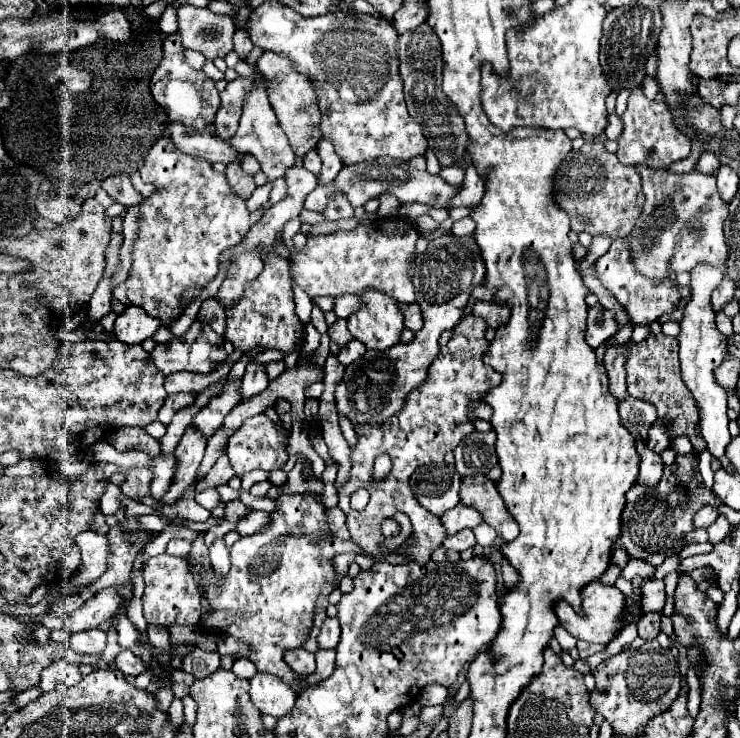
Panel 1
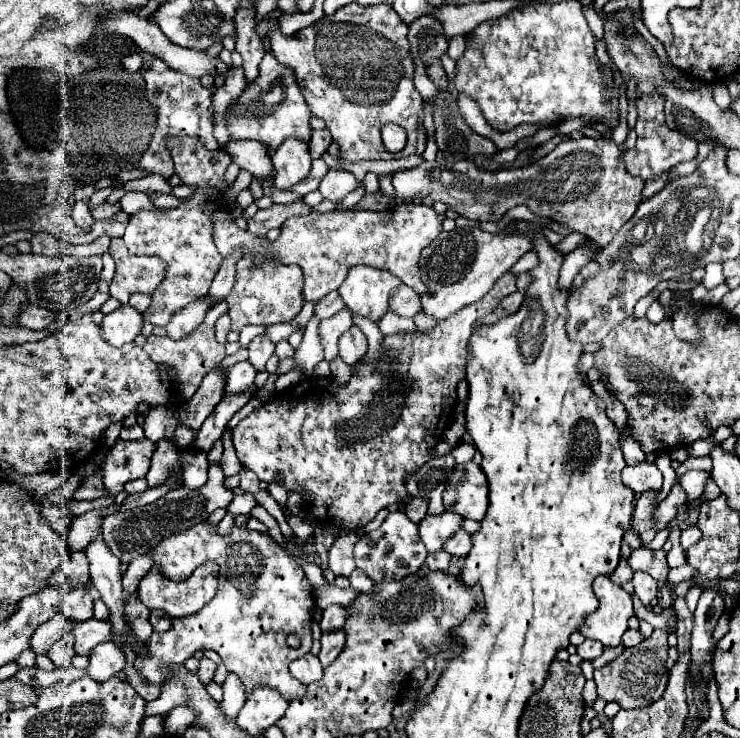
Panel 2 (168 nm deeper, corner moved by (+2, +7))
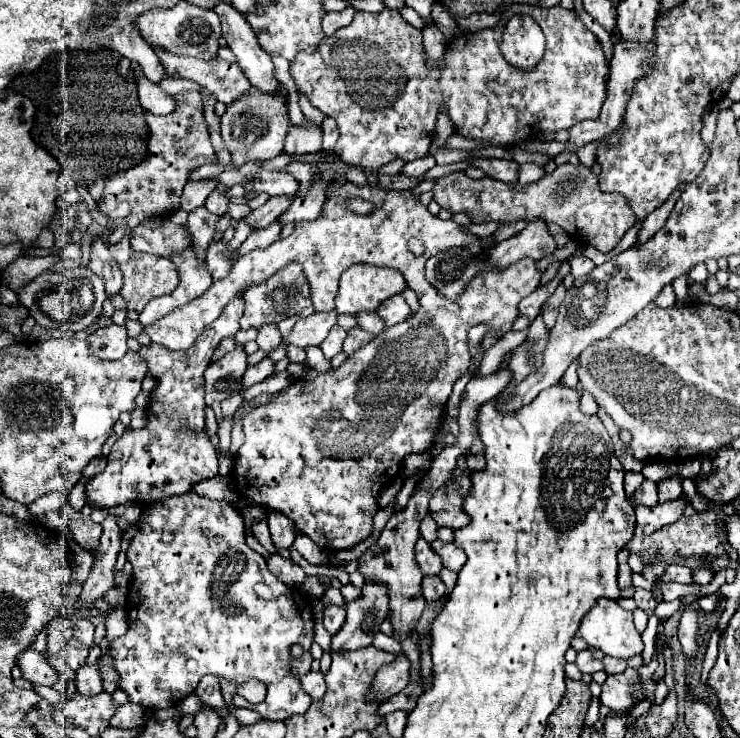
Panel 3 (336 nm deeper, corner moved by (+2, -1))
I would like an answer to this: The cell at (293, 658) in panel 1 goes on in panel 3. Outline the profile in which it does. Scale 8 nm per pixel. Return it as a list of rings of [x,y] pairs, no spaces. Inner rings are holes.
[[[309,672],[301,676],[301,686],[313,700],[319,700],[325,696],[325,678],[321,672]]]

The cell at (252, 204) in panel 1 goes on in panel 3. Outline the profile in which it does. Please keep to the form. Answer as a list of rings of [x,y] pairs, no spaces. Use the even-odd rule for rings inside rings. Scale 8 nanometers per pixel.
[[[224,240],[211,242],[207,249],[206,263],[213,279],[221,279],[227,276],[231,264],[226,257],[227,243]]]

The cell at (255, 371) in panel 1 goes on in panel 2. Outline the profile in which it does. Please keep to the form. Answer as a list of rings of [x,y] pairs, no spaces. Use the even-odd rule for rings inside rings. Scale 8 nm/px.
[[[257,336],[249,344],[249,362],[255,366],[257,372],[265,370],[265,364],[273,356],[273,350],[275,350],[275,344],[265,336]]]

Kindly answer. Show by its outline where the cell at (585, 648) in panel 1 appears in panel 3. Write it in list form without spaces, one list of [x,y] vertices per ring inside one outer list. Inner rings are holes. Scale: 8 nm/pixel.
[[[591,650],[577,652],[575,664],[577,664],[577,668],[579,668],[583,674],[595,674],[595,672],[603,670],[603,662],[601,662],[601,660],[595,660],[595,658],[591,656]]]

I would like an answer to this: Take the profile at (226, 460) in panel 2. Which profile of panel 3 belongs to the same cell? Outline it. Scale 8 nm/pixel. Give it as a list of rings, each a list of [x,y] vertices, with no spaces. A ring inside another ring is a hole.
[[[235,392],[231,398],[227,398],[227,400],[223,400],[221,402],[221,410],[223,410],[223,414],[225,416],[231,416],[239,406],[241,406],[241,392]]]

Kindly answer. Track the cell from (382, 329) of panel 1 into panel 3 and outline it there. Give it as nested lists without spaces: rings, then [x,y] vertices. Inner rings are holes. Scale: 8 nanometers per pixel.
[[[353,264],[341,274],[337,292],[337,312],[357,314],[361,310],[377,310],[377,306],[405,288],[399,270],[373,264]]]

